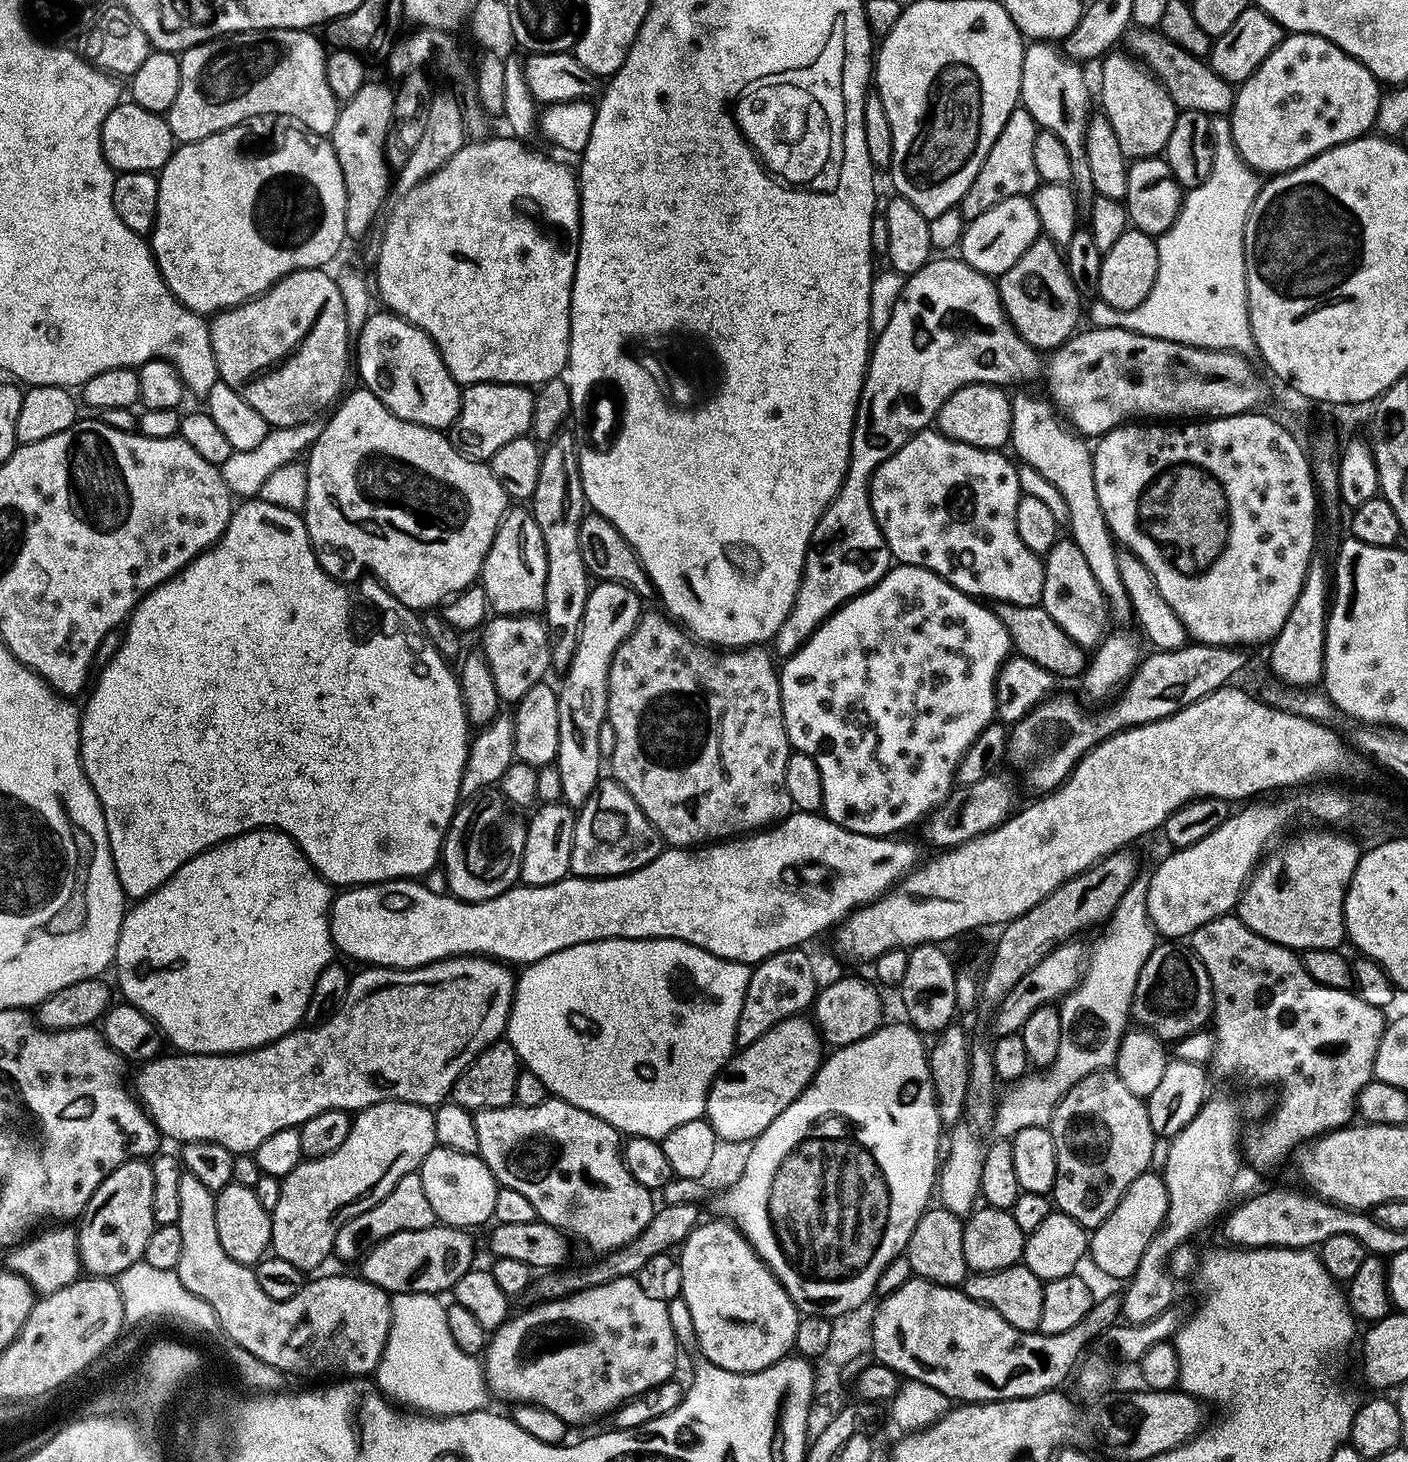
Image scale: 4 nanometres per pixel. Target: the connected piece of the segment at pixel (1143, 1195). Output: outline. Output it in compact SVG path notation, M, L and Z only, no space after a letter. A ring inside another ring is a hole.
M1149 1170L1143 1172L1122 1194L1118 1206L1110 1210L1110 1214L1097 1228L1091 1229L1088 1238L1087 1255L1092 1256L1096 1268L1105 1272L1112 1280L1127 1281L1135 1276L1138 1266L1142 1262L1142 1254L1146 1254L1146 1246L1164 1225L1168 1213L1168 1195L1164 1185L1164 1177L1159 1171Z

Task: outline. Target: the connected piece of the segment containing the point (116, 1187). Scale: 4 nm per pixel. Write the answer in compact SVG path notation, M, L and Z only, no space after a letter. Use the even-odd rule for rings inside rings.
M129 1158L109 1172L92 1192L76 1228L76 1241L80 1251L80 1267L85 1273L94 1276L119 1277L132 1264L143 1261L146 1242L156 1228L154 1218L154 1178L152 1165L144 1158Z

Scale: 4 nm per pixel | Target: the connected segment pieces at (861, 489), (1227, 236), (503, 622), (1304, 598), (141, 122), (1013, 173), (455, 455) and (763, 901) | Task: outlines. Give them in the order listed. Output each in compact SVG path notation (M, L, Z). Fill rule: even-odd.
M962 258L956 260L929 259L927 264L911 273L904 281L904 295L898 298L890 314L890 322L875 337L868 358L868 373L864 389L856 406L856 421L852 431L852 453L848 459L848 473L836 497L829 502L814 530L804 559L804 573L794 606L776 632L774 648L787 658L803 646L810 634L832 612L859 592L872 588L893 567L892 551L886 546L884 535L872 513L868 485L876 467L886 462L908 441L914 432L925 431L935 421L938 410L958 390L967 384L1009 386L1032 380L1040 372L1041 353L1031 348L1008 321L1000 301L999 287L993 277L984 276Z
M1216 118L1212 120L1212 169L1206 178L1206 182L1202 182L1196 188L1187 189L1184 204L1180 208L1178 218L1174 222L1174 226L1170 230L1166 230L1156 240L1156 249L1158 250L1158 278L1154 278L1154 290L1150 290L1150 294L1146 294L1146 302L1142 302L1142 306L1134 306L1134 310L1126 310L1125 312L1107 313L1107 327L1125 328L1131 332L1137 332L1143 336L1150 338L1162 338L1170 342L1178 342L1186 346L1194 346L1195 348L1219 348L1225 352L1239 352L1248 354L1253 351L1252 327L1250 326L1250 318L1248 317L1248 283L1246 282L1246 270L1244 269L1244 227L1246 226L1246 218L1250 206L1254 206L1254 198L1260 192L1261 177L1253 168L1240 157L1238 150L1232 141L1232 125L1227 119Z
M493 615L483 625L484 648L482 654L488 660L494 674L494 682L500 691L501 701L515 702L541 683L552 668L552 641L548 635L548 625L539 615L498 616Z
M1318 562L1308 565L1308 573L1302 582L1302 590L1298 590L1298 602L1290 610L1290 618L1282 626L1275 640L1271 641L1268 652L1268 664L1272 672L1277 676L1279 683L1291 686L1296 690L1308 690L1321 683L1324 675L1324 643L1326 642L1326 625L1328 625L1328 610L1330 604L1330 580L1326 578L1326 572Z
M121 102L114 110L110 110L110 114L106 114L106 122L100 128L100 145L108 165L117 173L159 173L174 151L167 119L161 113L151 112L131 102Z
M1017 106L1006 118L1006 126L1002 126L1002 134L990 146L990 154L982 162L978 174L974 174L974 182L970 182L970 190L960 199L958 211L965 221L978 218L978 214L986 214L990 206L998 206L998 202L1006 202L1006 198L1015 196L1031 197L1036 187L1041 184L1038 169L1034 167L1034 138L1037 134L1034 118L1023 106Z
M363 386L357 387L357 389L357 392L350 393L351 391L349 391L335 405L334 411L323 421L322 434L318 435L317 441L306 452L308 493L302 509L304 525L313 545L329 544L332 548L341 548L342 551L349 552L358 563L365 564L377 576L373 577L388 589L391 596L398 598L398 602L405 609L407 607L432 608L439 600L447 601L479 581L482 562L490 550L490 542L494 542L494 534L498 530L505 512L510 507L510 497L502 490L502 486L498 486L498 478L494 478L491 467L485 461L465 456L455 443L451 444L444 437L447 435L443 431L427 428L414 422L406 422L395 416L373 392Z
M793 811L784 817L775 826L767 830L757 830L739 838L729 838L723 842L712 842L707 846L697 847L695 850L665 847L655 856L649 864L625 876L605 876L603 878L581 878L569 875L563 880L547 884L546 886L513 886L507 892L498 894L489 900L469 902L457 900L451 895L431 893L424 882L415 879L382 880L375 884L361 884L348 886L337 891L332 898L332 906L328 910L328 929L332 935L332 942L337 953L357 960L360 966L379 966L382 968L420 968L423 964L432 964L436 960L449 960L452 956L487 956L501 961L509 966L527 966L535 960L546 958L558 950L566 950L570 946L578 946L595 940L681 940L687 944L698 946L710 954L723 960L736 960L740 964L755 966L767 956L785 952L788 948L804 946L807 940L815 938L819 932L824 932L828 927L839 925L856 908L883 896L888 889L900 883L921 859L920 852L904 838L889 838L886 836L867 836L857 832L848 832L842 826L830 822L828 817L815 812Z

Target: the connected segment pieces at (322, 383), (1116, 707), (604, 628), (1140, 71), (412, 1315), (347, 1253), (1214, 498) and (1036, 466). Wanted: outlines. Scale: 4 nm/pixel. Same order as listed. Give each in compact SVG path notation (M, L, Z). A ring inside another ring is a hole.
M303 268L291 272L260 296L237 308L225 308L215 313L208 324L217 377L250 402L250 406L254 406L254 410L258 410L272 428L315 421L320 416L319 412L327 413L345 391L344 379L348 376L348 368L350 372L346 302L343 301L337 277L332 274L327 276L326 273L324 268Z
M1195 642L1169 652L1149 651L1149 656L1147 653L1137 664L1136 671L1123 685L1119 695L1107 705L1109 708L1105 712L1084 712L1083 706L1074 697L1059 694L1049 696L1030 709L1018 723L1011 725L1006 747L1007 759L1014 760L1020 766L1025 782L1036 794L1050 792L1060 787L1076 769L1077 762L1106 737L1123 732L1126 728L1134 728L1137 724L1149 724L1166 718L1206 698L1206 694L1225 687L1231 681L1228 679L1238 675L1247 664L1247 652L1242 646L1220 648L1216 644Z
M602 580L593 583L588 589L586 610L582 614L582 626L570 666L563 673L564 681L558 684L558 750L554 761L556 769L562 774L562 800L569 808L579 809L581 804L593 799L600 780L602 757L598 750L598 733L608 719L608 675L614 654L622 642L636 629L642 615L642 598L632 588L618 582Z
M1113 50L1107 53L1098 64L1100 67L1098 104L1104 107L1102 115L1113 127L1122 154L1129 161L1144 160L1147 156L1160 156L1167 149L1170 134L1174 131L1174 122L1178 115L1176 103L1160 85L1159 80L1149 75L1135 59L1121 52Z
M397 1292L391 1297L388 1337L374 1383L389 1401L420 1414L461 1416L487 1409L490 1393L481 1361L458 1350L446 1327L445 1301L440 1300L439 1295L421 1292Z
M414 1171L403 1176L394 1186L394 1190L390 1190L390 1194L386 1194L386 1198L382 1198L382 1202L370 1206L370 1210L358 1214L354 1218L350 1218L350 1222L346 1222L342 1226L342 1230L338 1230L332 1251L335 1259L348 1260L356 1251L359 1253L361 1250L373 1248L375 1244L394 1234L406 1230L431 1228L436 1223L434 1206L430 1206L429 1200L426 1199L426 1190L422 1190L422 1178L419 1171Z
M1184 456L1160 468L1140 488L1134 522L1140 536L1154 544L1166 564L1218 564L1232 536L1228 488L1210 468Z
M1020 392L1011 397L1012 401L1012 439L1013 448L1023 463L1029 464L1046 482L1057 488L1058 494L1066 498L1066 507L1070 510L1070 539L1077 544L1086 558L1086 566L1090 566L1090 574L1094 574L1096 584L1104 592L1111 611L1120 616L1128 616L1130 605L1124 593L1122 578L1118 574L1118 553L1114 537L1108 531L1108 523L1102 514L1102 506L1098 502L1098 494L1094 486L1094 470L1092 469L1092 453L1089 441L1077 434L1062 419L1057 407L1051 399L1043 395L1031 396L1028 392Z

